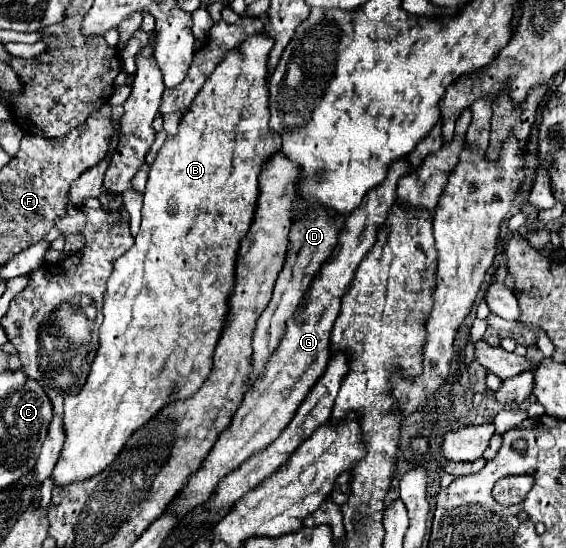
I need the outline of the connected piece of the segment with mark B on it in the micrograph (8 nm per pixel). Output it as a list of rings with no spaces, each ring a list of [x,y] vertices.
[[[264,33],[252,35],[238,49],[228,51],[224,61],[206,79],[204,87],[184,113],[178,133],[166,139],[152,163],[146,183],[142,225],[134,245],[114,261],[114,271],[104,293],[104,321],[100,325],[100,347],[82,391],[66,397],[64,429],[66,443],[54,467],[54,485],[86,481],[108,467],[118,451],[146,419],[174,399],[186,399],[204,383],[222,323],[226,321],[226,299],[234,289],[236,255],[254,219],[258,199],[258,175],[264,161],[282,147],[278,133],[270,131],[268,111],[268,53],[274,39]]]

